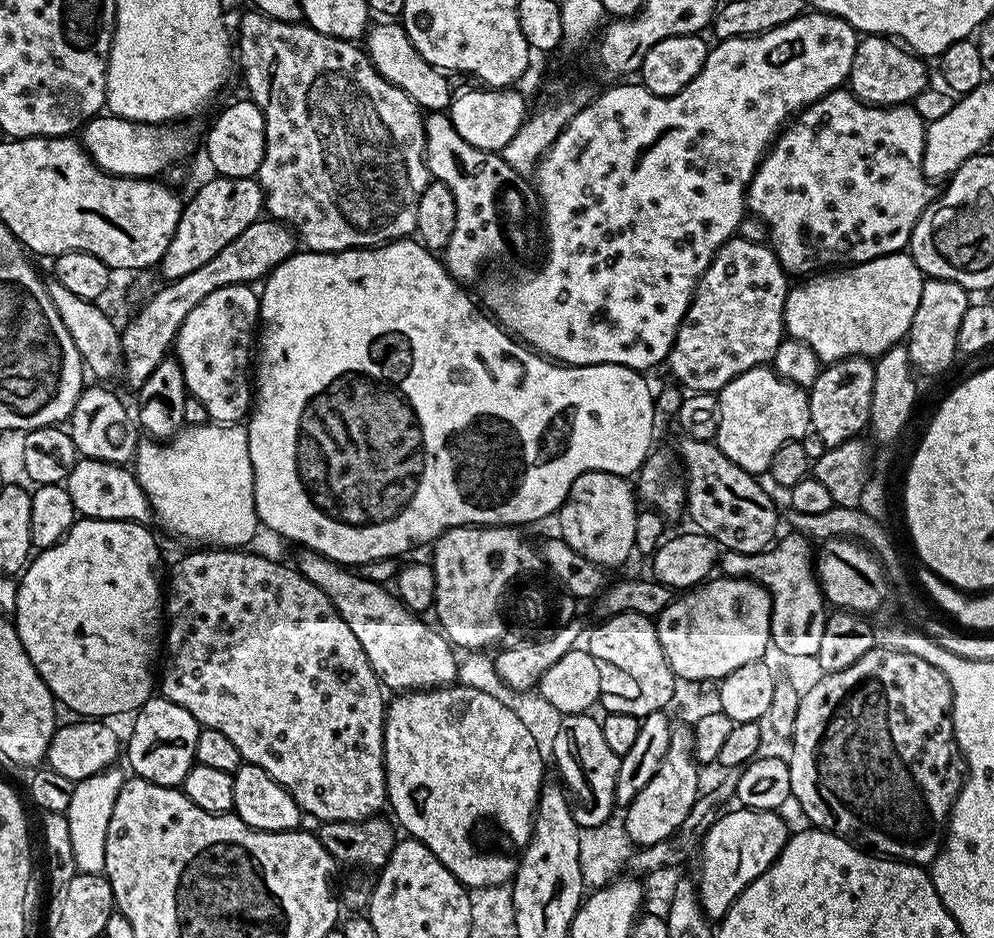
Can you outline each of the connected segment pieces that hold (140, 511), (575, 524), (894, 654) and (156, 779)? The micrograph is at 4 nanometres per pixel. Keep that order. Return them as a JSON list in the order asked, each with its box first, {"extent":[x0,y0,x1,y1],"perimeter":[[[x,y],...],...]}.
[{"extent":[64,457,153,526],"perimeter":[[[81,457],[68,471],[64,485],[77,513],[85,519],[126,520],[145,526],[153,521],[152,506],[149,504],[141,484],[136,480],[135,473],[123,465]]]},{"extent":[559,472,638,565],"perimeter":[[[587,472],[573,482],[560,507],[559,535],[578,554],[596,565],[620,564],[628,555],[633,555],[638,500],[633,485],[628,483],[625,477],[609,472]]]},{"extent":[786,646,966,866],"perimeter":[[[877,646],[871,648],[866,654],[862,654],[862,658],[858,658],[858,662],[854,662],[854,666],[846,666],[846,670],[838,670],[837,672],[830,672],[821,678],[818,686],[810,689],[809,693],[801,695],[800,705],[797,710],[797,720],[794,722],[794,730],[790,739],[792,745],[792,753],[786,756],[788,762],[788,769],[790,770],[790,790],[792,796],[798,798],[799,803],[802,805],[803,810],[806,812],[806,817],[809,819],[811,827],[820,828],[824,832],[832,832],[835,836],[841,836],[844,840],[848,840],[851,844],[856,845],[857,848],[865,849],[873,854],[879,854],[885,858],[893,860],[907,860],[913,864],[921,866],[931,865],[932,861],[936,859],[936,855],[940,853],[940,849],[944,842],[946,835],[946,825],[948,816],[952,813],[954,802],[958,798],[958,794],[964,785],[964,777],[966,775],[966,765],[964,763],[964,755],[958,746],[955,736],[952,731],[954,730],[954,722],[952,721],[952,687],[946,678],[946,674],[942,674],[942,670],[938,670],[938,666],[930,666],[930,662],[926,662],[926,658],[918,658],[918,654],[913,652],[903,652],[897,648],[885,648]]]},{"extent":[126,695,200,788],"perimeter":[[[153,695],[134,713],[136,721],[132,724],[132,733],[126,736],[126,760],[135,775],[142,780],[149,780],[158,786],[174,788],[183,785],[186,774],[196,763],[196,747],[200,723],[164,696]]]}]

